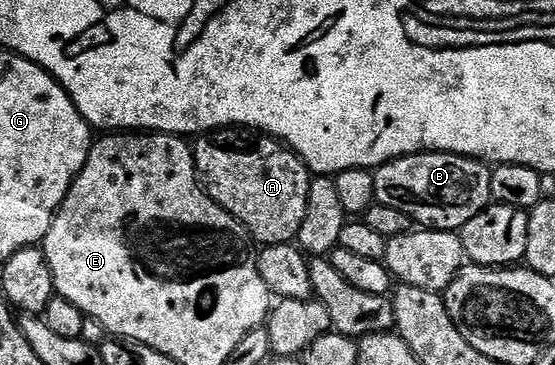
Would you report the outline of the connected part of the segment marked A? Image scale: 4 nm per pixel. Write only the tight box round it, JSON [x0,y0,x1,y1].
[192,134,311,245]

